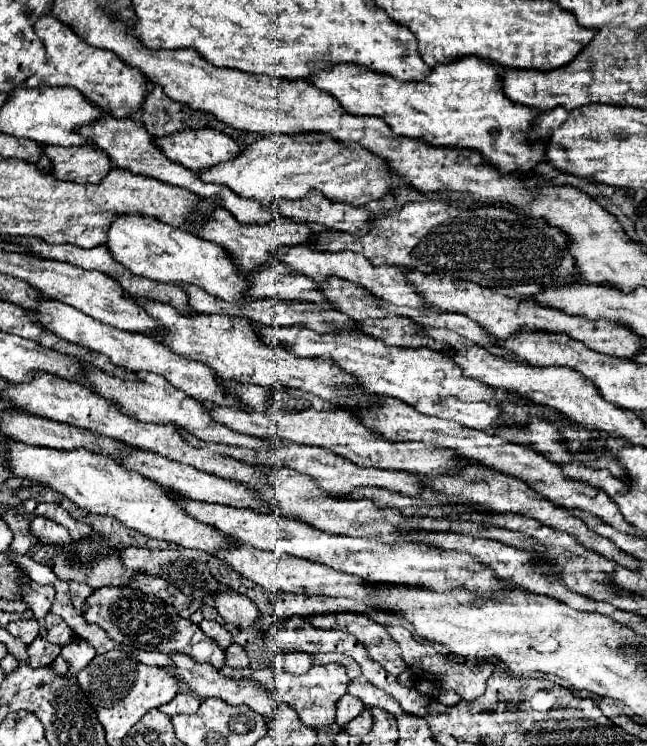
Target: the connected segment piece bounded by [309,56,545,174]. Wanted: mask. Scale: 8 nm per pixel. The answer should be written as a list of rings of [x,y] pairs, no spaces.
[[[463,56],[437,64],[421,82],[399,82],[393,76],[369,72],[361,64],[335,64],[329,72],[313,72],[309,82],[335,96],[351,114],[385,118],[397,136],[423,138],[433,146],[477,150],[505,174],[535,172],[537,162],[545,160],[545,148],[541,142],[527,144],[525,138],[537,110],[505,98],[497,72],[497,66],[487,60]]]

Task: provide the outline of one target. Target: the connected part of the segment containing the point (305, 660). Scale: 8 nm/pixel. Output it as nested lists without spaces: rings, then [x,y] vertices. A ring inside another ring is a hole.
[[[285,654],[283,658],[283,670],[287,674],[293,674],[293,676],[299,676],[299,674],[305,674],[307,670],[311,668],[311,658],[307,654]]]

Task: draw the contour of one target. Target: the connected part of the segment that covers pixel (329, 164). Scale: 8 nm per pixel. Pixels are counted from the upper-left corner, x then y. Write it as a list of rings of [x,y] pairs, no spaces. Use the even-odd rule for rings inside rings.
[[[313,132],[297,136],[263,136],[241,152],[237,160],[217,164],[199,176],[201,180],[223,184],[235,194],[255,198],[263,206],[271,208],[271,204],[281,198],[297,200],[309,190],[319,190],[333,202],[365,206],[367,202],[381,200],[385,194],[389,194],[393,172],[389,172],[389,164],[385,164],[385,160],[365,152],[365,148],[345,148],[345,144],[337,144],[337,140],[331,136]]]

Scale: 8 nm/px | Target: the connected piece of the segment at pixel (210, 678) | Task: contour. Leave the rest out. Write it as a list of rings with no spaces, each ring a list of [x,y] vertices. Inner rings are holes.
[[[169,652],[169,656],[173,660],[173,666],[171,666],[173,668],[173,676],[179,682],[185,682],[199,698],[221,698],[227,704],[247,704],[249,708],[253,708],[255,712],[259,712],[265,718],[273,718],[275,716],[277,700],[271,694],[267,694],[257,682],[253,682],[249,678],[243,678],[243,680],[225,678],[215,668],[211,668],[209,664],[197,664],[189,656],[181,656],[181,654],[175,654],[175,652]]]

